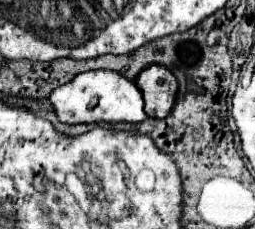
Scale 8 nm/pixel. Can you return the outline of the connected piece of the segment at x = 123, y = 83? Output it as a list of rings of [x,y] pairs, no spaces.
[[[96,69],[78,73],[66,85],[60,85],[50,93],[50,103],[58,113],[62,123],[92,123],[92,121],[144,121],[144,101],[142,91],[134,85],[134,81],[122,77],[118,71]]]

